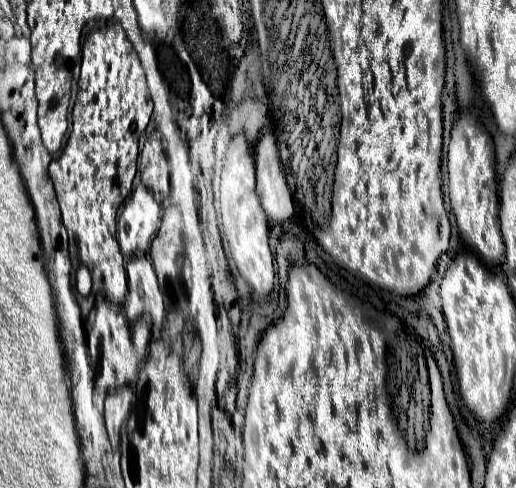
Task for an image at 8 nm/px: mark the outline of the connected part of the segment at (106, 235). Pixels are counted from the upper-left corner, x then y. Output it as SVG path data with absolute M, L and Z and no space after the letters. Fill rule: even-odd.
M119 22L95 30L85 38L78 85L71 134L61 156L51 160L49 176L55 184L75 266L81 264L79 250L83 248L83 258L91 266L109 262L109 276L125 276L123 258L115 240L117 210L133 188L139 136L149 124L153 102L137 52Z

